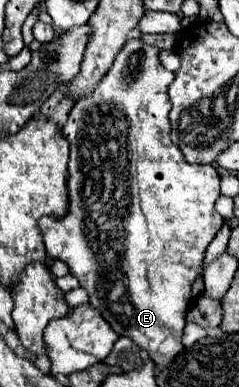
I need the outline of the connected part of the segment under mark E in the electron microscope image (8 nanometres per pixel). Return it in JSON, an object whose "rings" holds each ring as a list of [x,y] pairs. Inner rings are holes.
{"rings":[[[141,38],[129,40],[123,50],[117,54],[113,68],[109,74],[97,84],[95,92],[81,102],[77,102],[69,114],[67,124],[63,126],[63,136],[71,146],[71,158],[69,158],[69,178],[67,178],[67,188],[69,188],[69,212],[63,220],[55,218],[41,218],[39,226],[45,238],[45,248],[49,258],[53,260],[63,260],[69,264],[69,272],[79,280],[81,288],[87,290],[91,306],[101,312],[101,316],[111,324],[111,328],[119,336],[129,336],[141,350],[149,354],[149,358],[155,362],[157,368],[169,366],[175,360],[175,354],[183,350],[183,328],[185,328],[185,314],[189,308],[189,298],[191,298],[191,284],[201,272],[203,256],[209,246],[209,242],[217,236],[219,228],[223,226],[223,218],[215,210],[215,200],[219,198],[219,174],[213,166],[205,164],[189,164],[185,162],[181,150],[171,142],[169,138],[169,112],[171,112],[171,100],[169,100],[169,84],[175,80],[175,72],[165,70],[165,66],[159,60],[159,50],[155,46],[147,46]]]}

